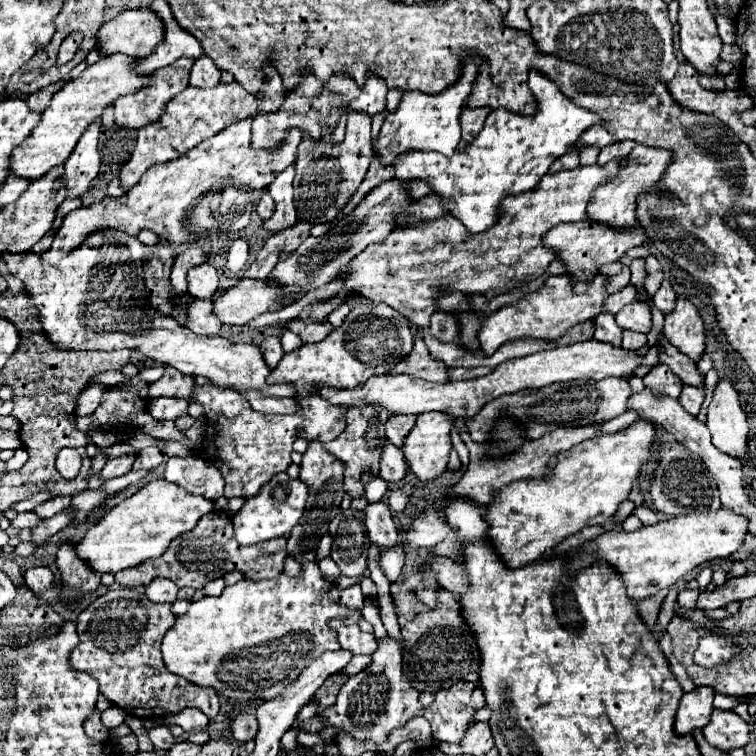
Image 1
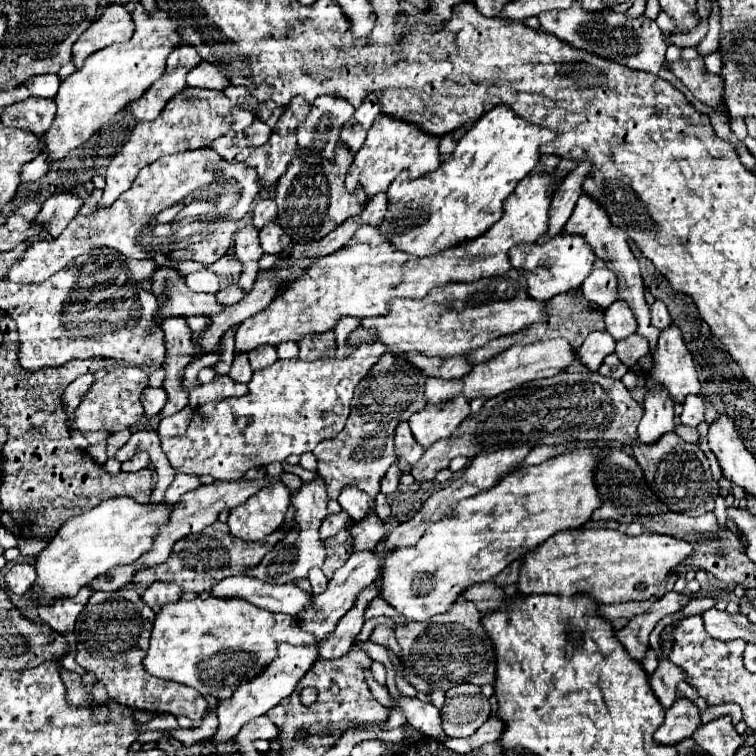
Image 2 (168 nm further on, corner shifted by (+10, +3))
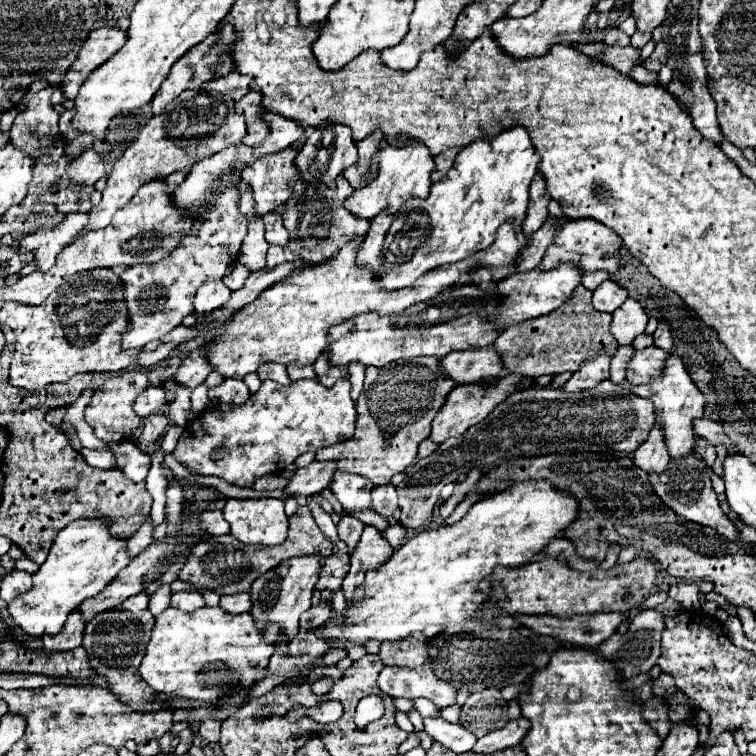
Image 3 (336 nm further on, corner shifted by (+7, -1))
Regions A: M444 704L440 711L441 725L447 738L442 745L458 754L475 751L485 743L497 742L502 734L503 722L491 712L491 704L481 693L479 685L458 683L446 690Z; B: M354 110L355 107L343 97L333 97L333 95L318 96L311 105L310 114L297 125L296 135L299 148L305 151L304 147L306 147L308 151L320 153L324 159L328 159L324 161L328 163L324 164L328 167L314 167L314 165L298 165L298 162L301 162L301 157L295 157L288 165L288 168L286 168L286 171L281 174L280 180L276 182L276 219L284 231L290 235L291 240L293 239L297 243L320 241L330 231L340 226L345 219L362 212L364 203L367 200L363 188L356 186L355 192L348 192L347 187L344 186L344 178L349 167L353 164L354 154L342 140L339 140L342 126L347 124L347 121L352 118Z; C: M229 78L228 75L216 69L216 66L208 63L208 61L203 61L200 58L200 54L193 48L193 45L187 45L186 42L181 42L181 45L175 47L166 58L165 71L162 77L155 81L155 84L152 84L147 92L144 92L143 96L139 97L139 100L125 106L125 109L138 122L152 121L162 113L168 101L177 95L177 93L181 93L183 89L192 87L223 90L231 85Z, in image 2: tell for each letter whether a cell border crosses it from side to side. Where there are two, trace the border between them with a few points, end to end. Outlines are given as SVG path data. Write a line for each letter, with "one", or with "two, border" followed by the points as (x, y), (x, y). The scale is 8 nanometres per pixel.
A: two, border (492, 713), (468, 736), (447, 737)
B: two, border (339, 140), (334, 149), (334, 159), (328, 164)
C: two, border (202, 61), (185, 75), (187, 86)

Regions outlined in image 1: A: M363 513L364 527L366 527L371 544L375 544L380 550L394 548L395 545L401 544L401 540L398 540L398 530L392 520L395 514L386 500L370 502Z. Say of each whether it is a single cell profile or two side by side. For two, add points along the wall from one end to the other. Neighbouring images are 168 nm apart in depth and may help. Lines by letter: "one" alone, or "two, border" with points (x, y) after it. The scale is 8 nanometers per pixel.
A: one

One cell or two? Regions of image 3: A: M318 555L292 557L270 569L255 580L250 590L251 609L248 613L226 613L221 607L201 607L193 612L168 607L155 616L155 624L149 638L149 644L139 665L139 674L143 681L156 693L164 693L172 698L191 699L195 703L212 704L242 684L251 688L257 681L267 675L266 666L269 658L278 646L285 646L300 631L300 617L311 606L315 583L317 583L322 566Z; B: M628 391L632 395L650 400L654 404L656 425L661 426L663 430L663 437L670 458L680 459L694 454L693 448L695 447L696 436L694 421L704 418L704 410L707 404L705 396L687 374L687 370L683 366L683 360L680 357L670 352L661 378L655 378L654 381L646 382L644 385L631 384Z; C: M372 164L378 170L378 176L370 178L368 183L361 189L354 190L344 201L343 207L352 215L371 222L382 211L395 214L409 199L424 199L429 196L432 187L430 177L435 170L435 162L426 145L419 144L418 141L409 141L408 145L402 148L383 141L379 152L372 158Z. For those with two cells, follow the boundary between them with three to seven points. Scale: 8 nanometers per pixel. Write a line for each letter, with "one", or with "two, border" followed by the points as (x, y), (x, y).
A: two, border (250, 612), (259, 631), (264, 631), (270, 625), (277, 629), (277, 646)
B: one
C: one

